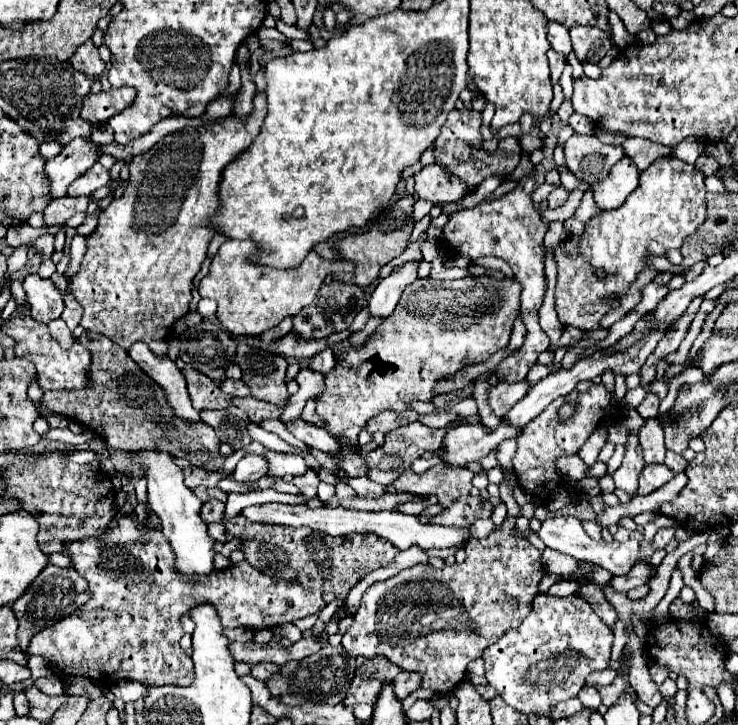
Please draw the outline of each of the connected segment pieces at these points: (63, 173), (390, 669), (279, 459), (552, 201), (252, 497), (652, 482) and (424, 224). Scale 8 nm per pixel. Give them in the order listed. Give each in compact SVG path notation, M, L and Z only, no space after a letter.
M73 139L73 143L65 145L57 157L45 163L53 197L63 197L67 187L99 161L99 147L101 145L91 139Z
M375 655L371 659L367 657L357 657L357 669L355 669L355 679L347 691L345 705L353 707L357 703L369 703L373 705L377 701L377 695L385 683L391 683L395 675L399 675L401 669L383 655Z
M253 441L248 447L243 447L239 451L235 451L231 457L227 457L227 463L225 463L225 471L231 471L237 461L241 457L245 457L247 453L259 453L259 455L265 455L265 459L270 463L267 476L283 477L283 475L299 476L303 475L307 471L305 467L305 461L299 454L281 453L275 451L269 451L267 447Z
M557 187L547 195L547 203L549 203L551 209L557 209L567 201L567 197L569 197L569 191L565 191L563 187Z
M264 489L246 493L229 493L226 502L225 515L223 522L236 517L241 510L253 506L263 505L269 502L277 502L290 505L304 504L304 496L279 493L274 489Z
M645 465L639 475L639 487L637 495L649 495L663 487L667 481L671 481L675 473L667 465Z
M426 215L424 218L422 218L420 221L416 221L411 237L409 239L409 243L413 243L415 241L417 241L420 237L420 234L424 233L427 231L427 229L430 226L430 222L431 222L432 218L430 215Z

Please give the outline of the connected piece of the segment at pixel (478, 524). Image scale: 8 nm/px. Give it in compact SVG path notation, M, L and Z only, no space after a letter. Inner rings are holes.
M477 519L473 525L471 525L471 534L475 538L485 538L492 533L495 528L495 524L489 519Z

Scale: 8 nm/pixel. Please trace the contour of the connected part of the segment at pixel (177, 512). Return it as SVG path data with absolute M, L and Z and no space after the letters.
M143 449L133 453L133 463L143 469L143 477L147 479L149 505L159 515L163 525L163 535L173 547L175 567L183 575L209 575L213 569L213 539L207 535L207 525L199 517L201 499L183 483L183 471L173 463L173 455L161 449Z

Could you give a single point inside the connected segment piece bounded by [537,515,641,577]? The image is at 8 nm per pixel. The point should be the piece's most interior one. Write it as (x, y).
(565, 534)

